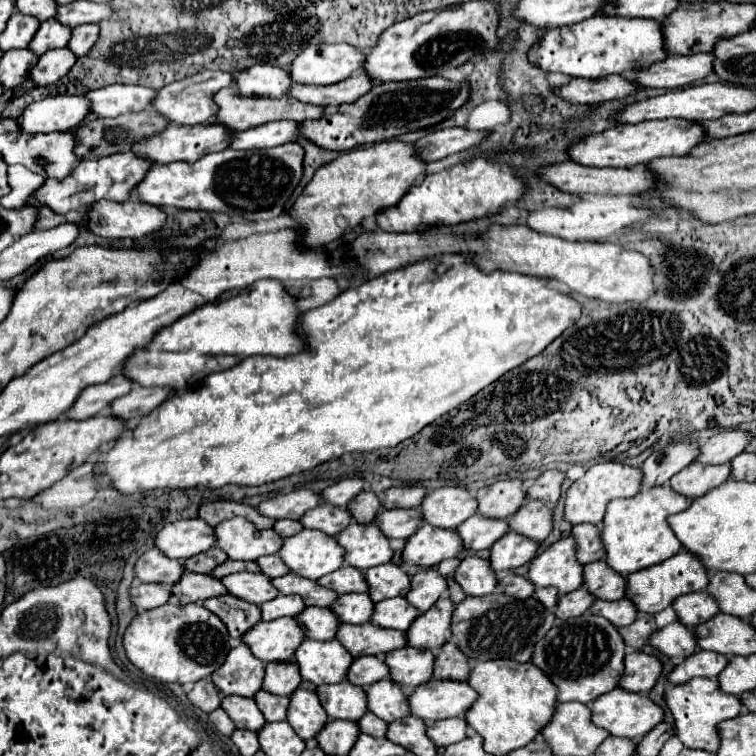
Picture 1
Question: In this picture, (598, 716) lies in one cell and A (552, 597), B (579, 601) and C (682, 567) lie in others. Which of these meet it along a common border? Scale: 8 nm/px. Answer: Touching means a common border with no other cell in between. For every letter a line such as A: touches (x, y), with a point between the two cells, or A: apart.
A: apart
B: apart
C: apart

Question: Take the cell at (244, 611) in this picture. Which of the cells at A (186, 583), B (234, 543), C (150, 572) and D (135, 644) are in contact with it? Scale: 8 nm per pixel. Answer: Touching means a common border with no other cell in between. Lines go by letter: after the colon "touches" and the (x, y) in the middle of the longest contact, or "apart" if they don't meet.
A: touches (214, 596)
B: apart
C: apart
D: touches (220, 620)

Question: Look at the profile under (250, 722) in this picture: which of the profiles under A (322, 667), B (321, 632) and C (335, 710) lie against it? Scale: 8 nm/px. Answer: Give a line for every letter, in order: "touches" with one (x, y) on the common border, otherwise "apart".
A: apart
B: apart
C: apart

